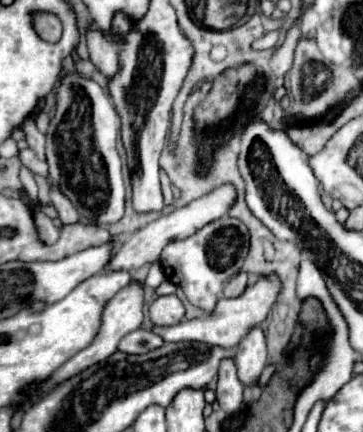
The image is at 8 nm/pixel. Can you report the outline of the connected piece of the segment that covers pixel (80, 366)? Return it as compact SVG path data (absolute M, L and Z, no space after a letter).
M129 282L129 284L127 284L125 288L121 288L121 290L109 300L109 304L105 306L105 310L103 310L103 324L101 324L101 328L99 328L99 334L97 334L95 340L91 342L91 346L87 346L85 350L81 350L79 354L75 354L71 360L67 360L47 382L41 384L41 390L43 390L43 392L49 392L51 388L55 388L55 384L61 384L63 380L79 374L81 370L85 370L85 368L89 368L89 366L93 366L93 364L97 364L97 362L103 362L107 356L111 356L111 354L117 352L119 340L121 340L123 336L127 336L129 332L141 328L141 324L143 324L143 284L139 284L139 282Z

